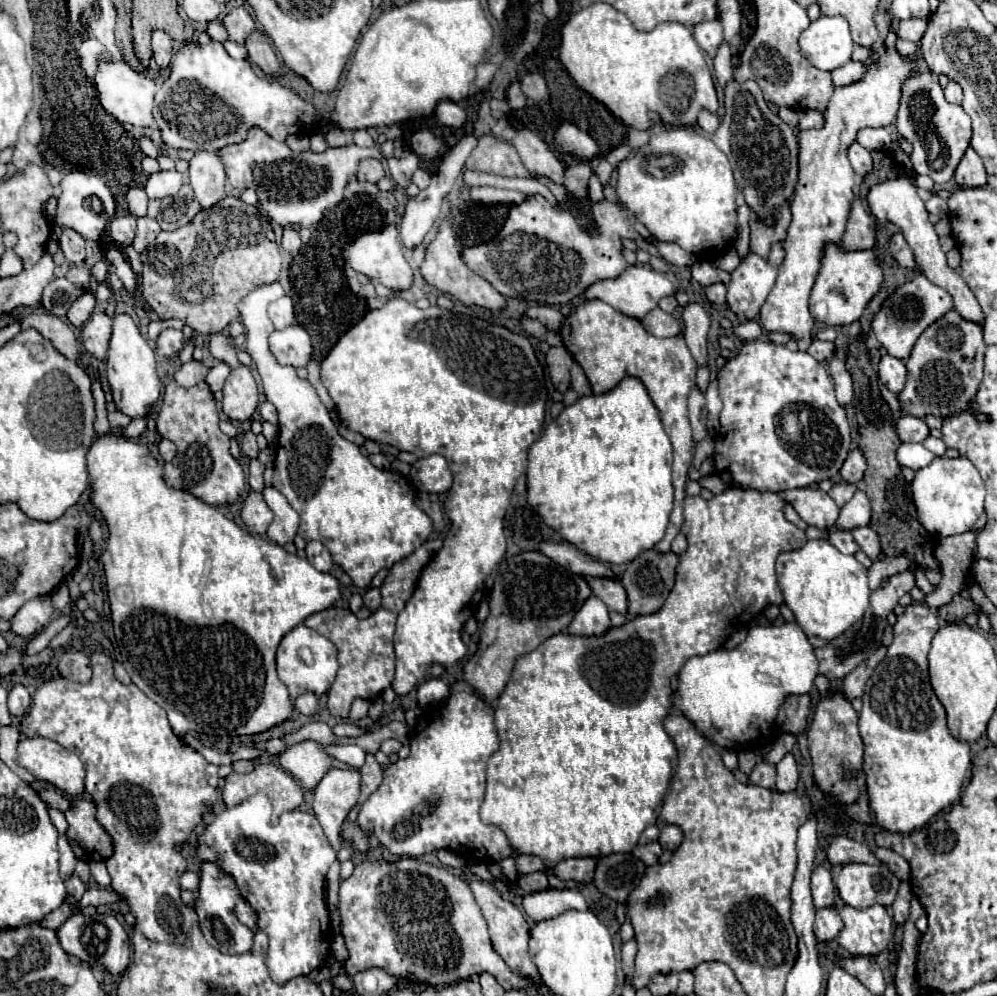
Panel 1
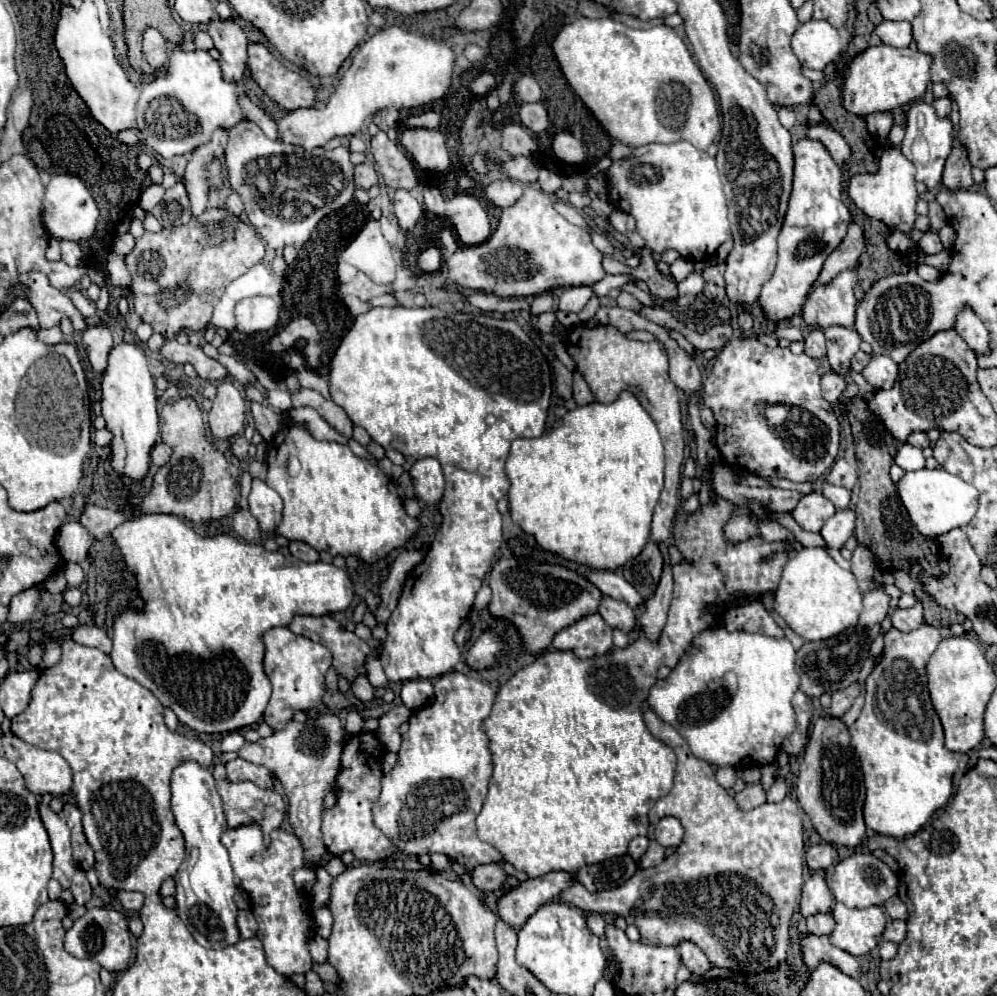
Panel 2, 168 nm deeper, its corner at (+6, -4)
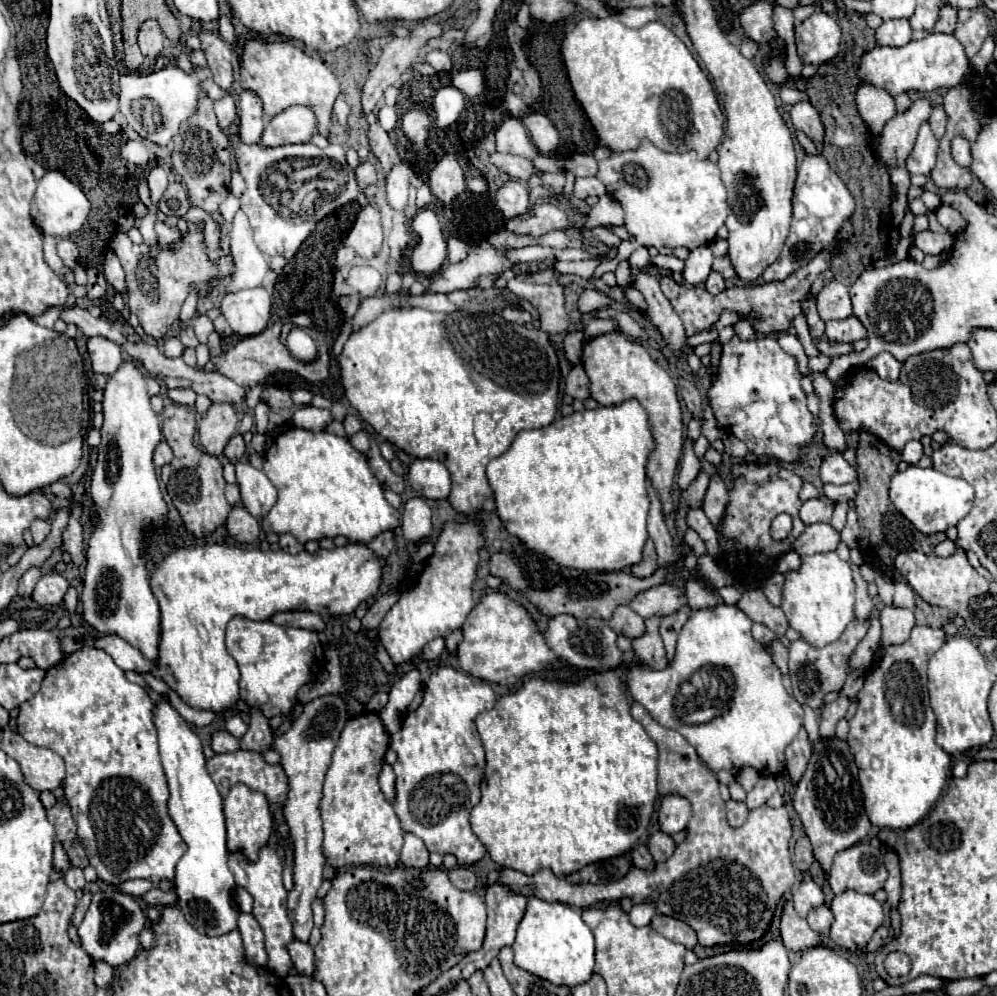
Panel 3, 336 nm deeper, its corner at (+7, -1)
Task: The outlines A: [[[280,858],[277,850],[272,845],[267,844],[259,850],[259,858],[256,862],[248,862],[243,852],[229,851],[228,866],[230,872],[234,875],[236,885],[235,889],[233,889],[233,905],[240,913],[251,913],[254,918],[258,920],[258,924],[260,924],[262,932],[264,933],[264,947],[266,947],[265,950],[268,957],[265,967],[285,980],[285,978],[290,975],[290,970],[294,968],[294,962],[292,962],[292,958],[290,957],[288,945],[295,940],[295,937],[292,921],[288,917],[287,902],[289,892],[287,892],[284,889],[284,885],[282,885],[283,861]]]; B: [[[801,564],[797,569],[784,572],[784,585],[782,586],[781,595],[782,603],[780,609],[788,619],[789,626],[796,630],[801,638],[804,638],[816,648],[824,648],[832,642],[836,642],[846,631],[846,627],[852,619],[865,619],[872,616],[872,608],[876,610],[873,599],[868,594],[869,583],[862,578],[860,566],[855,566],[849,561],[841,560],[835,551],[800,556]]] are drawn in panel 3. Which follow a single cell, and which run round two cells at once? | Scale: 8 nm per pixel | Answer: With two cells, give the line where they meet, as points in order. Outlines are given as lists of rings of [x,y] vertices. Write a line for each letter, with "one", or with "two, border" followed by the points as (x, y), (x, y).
A: two, border (236, 886), (243, 887), (250, 894), (252, 898), (251, 913)
B: two, border (851, 564), (849, 568), (854, 583), (853, 611), (855, 616)

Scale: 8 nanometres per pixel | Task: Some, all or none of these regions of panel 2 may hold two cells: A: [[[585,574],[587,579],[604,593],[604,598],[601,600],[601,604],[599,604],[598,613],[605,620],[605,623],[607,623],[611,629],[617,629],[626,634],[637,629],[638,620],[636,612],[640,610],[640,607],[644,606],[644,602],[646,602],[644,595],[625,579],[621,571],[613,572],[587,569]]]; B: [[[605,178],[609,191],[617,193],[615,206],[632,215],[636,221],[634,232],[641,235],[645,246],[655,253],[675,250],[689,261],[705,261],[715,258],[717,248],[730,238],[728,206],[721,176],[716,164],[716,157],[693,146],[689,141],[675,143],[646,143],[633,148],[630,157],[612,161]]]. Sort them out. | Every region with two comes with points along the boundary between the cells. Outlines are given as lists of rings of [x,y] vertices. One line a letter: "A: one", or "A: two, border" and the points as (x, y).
A: two, border (604, 596), (607, 595), (623, 600), (636, 611)
B: one

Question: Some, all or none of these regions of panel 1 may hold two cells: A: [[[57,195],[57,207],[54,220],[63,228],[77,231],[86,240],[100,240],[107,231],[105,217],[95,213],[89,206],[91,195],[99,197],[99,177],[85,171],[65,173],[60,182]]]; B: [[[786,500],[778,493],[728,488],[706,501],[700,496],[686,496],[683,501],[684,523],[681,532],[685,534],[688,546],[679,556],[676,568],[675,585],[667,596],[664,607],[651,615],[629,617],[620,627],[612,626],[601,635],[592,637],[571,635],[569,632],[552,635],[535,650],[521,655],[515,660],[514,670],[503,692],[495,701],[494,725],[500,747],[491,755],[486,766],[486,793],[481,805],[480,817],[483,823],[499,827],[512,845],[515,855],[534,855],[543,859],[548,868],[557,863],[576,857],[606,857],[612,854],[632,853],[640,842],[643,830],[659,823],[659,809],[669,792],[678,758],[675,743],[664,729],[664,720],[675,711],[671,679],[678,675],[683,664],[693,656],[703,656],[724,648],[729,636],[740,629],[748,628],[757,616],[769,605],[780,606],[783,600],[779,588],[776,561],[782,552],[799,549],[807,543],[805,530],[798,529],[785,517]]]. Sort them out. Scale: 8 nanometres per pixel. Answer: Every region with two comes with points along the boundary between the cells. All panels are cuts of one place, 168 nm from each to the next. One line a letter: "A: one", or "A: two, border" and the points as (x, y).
A: one
B: one

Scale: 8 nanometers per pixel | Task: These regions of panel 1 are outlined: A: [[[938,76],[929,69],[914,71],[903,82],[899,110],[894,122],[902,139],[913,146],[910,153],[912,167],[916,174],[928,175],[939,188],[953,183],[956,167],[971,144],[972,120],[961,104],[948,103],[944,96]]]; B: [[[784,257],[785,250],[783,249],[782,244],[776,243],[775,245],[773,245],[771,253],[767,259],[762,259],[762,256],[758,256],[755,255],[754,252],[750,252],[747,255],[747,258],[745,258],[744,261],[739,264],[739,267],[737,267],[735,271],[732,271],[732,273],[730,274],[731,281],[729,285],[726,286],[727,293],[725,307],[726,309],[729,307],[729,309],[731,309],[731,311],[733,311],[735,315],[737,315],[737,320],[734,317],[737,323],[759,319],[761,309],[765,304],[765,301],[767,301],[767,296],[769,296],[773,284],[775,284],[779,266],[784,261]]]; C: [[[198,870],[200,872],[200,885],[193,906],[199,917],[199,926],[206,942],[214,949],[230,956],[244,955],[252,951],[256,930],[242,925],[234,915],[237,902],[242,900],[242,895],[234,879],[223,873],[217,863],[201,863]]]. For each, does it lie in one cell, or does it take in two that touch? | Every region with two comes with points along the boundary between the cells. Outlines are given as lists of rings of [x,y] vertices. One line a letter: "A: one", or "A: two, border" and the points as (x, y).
A: one
B: one
C: one

